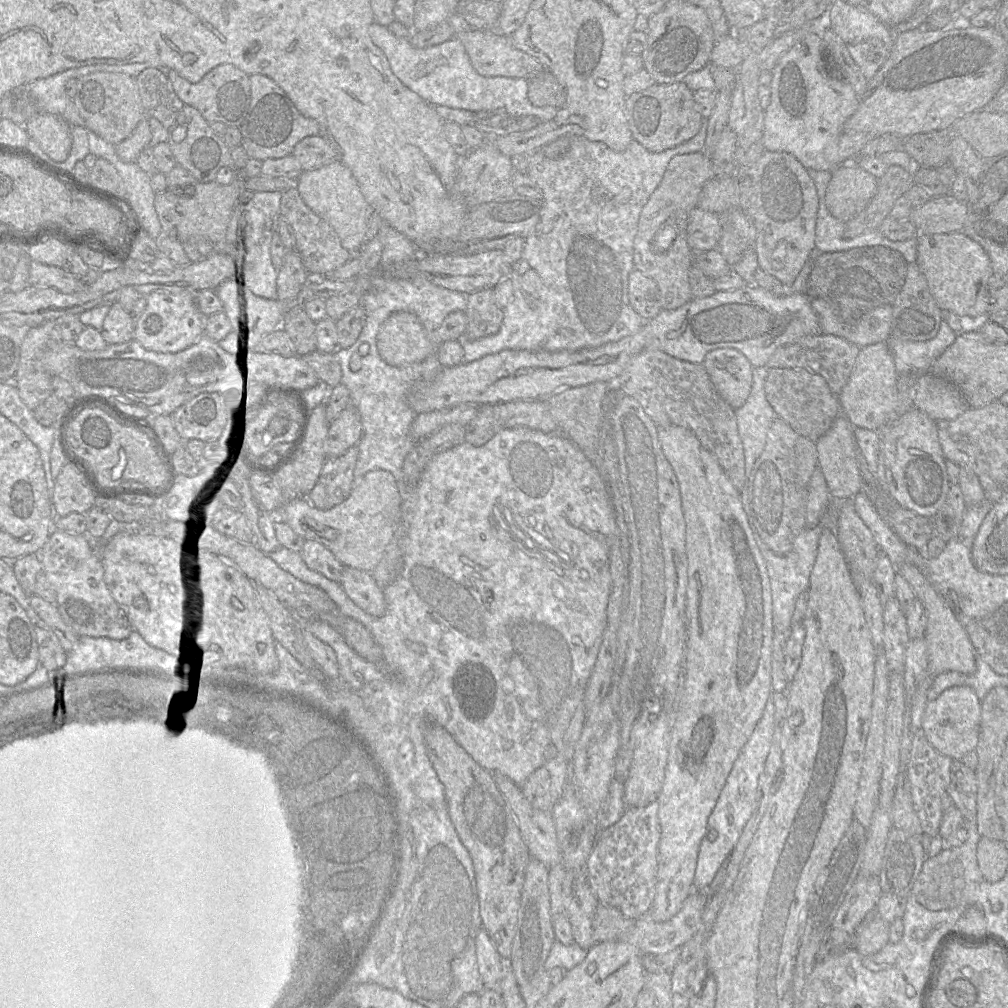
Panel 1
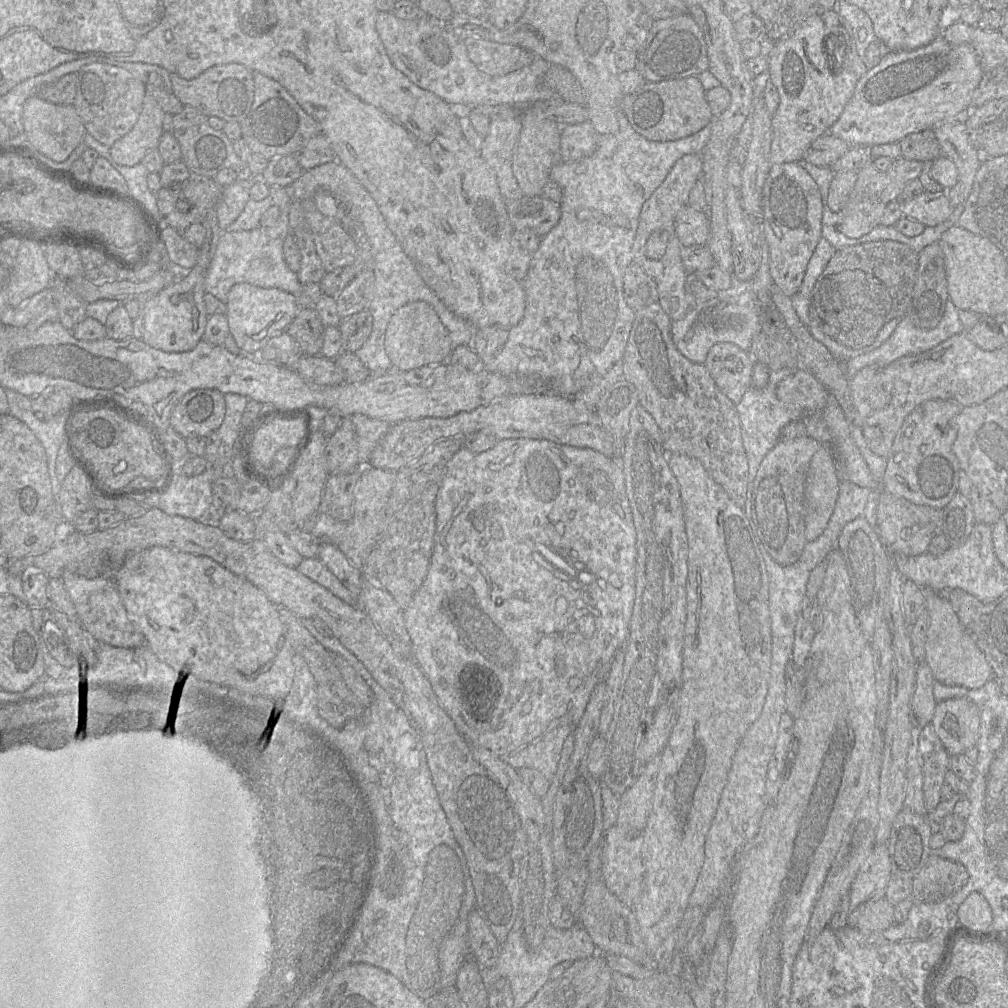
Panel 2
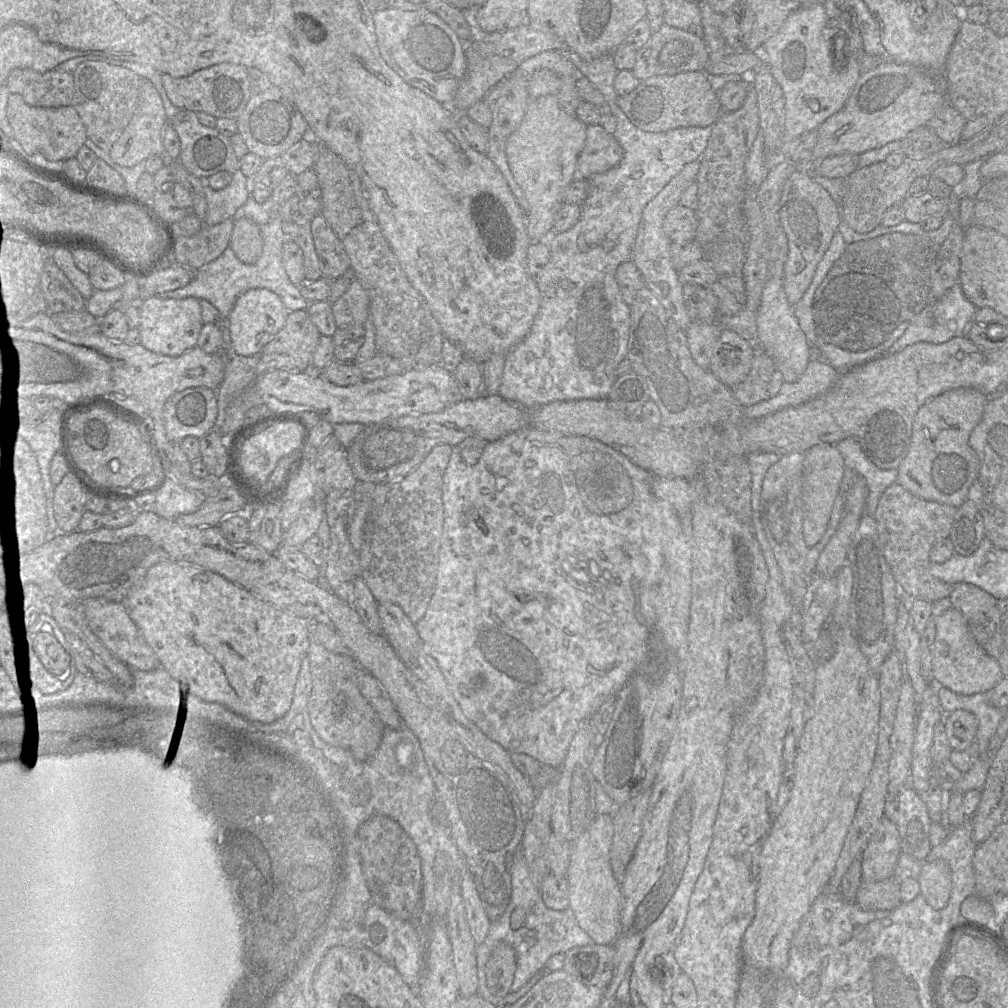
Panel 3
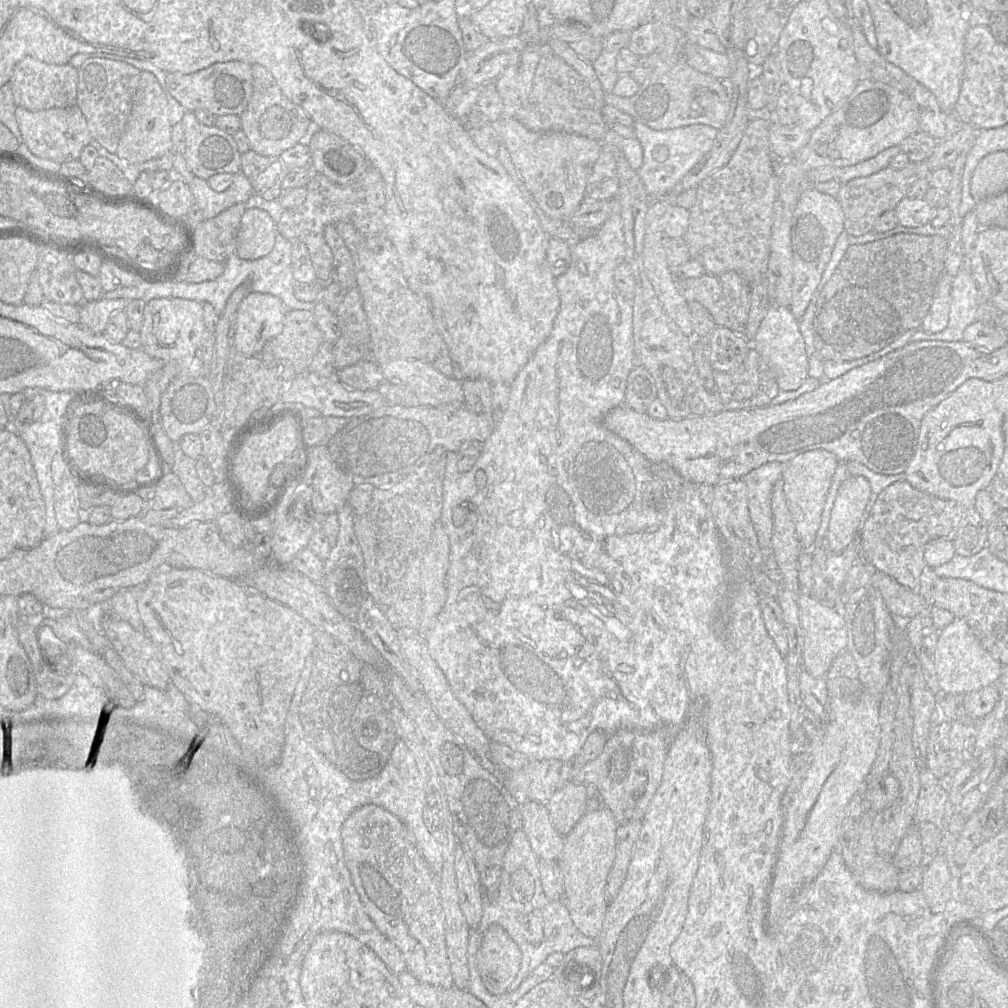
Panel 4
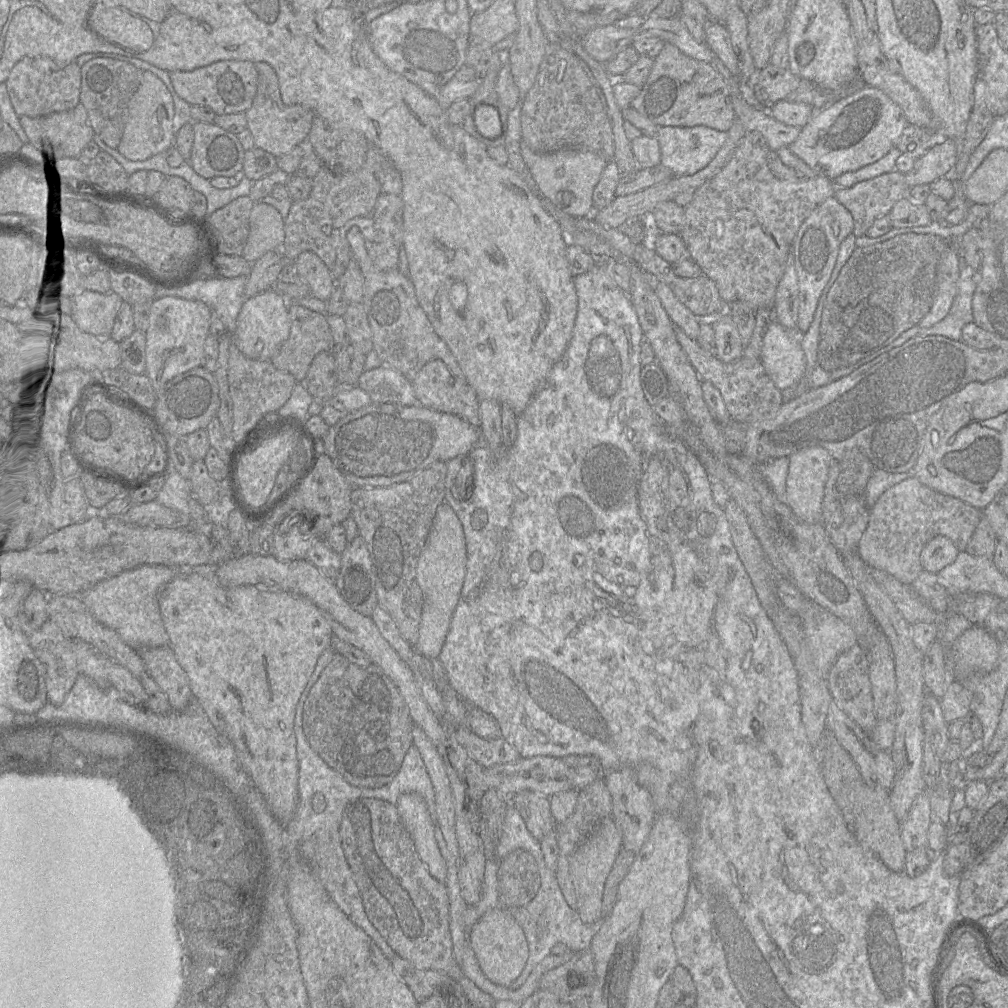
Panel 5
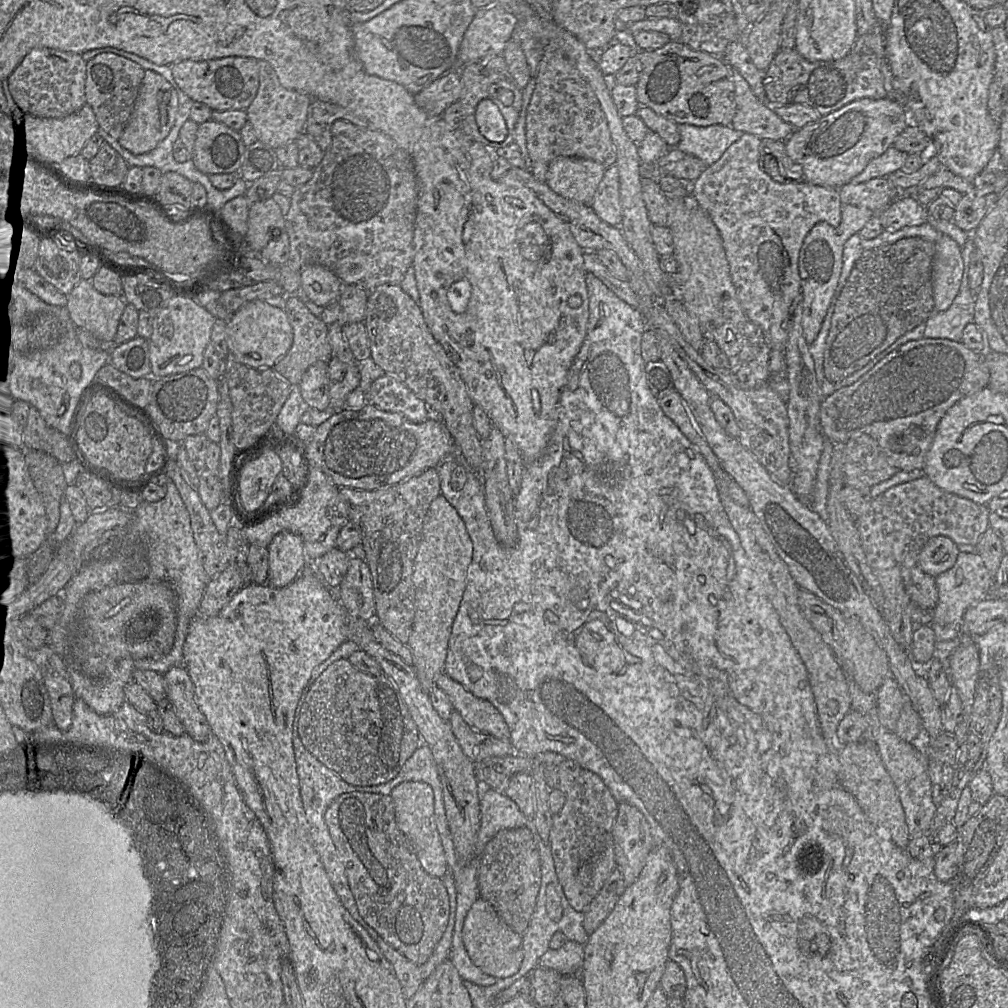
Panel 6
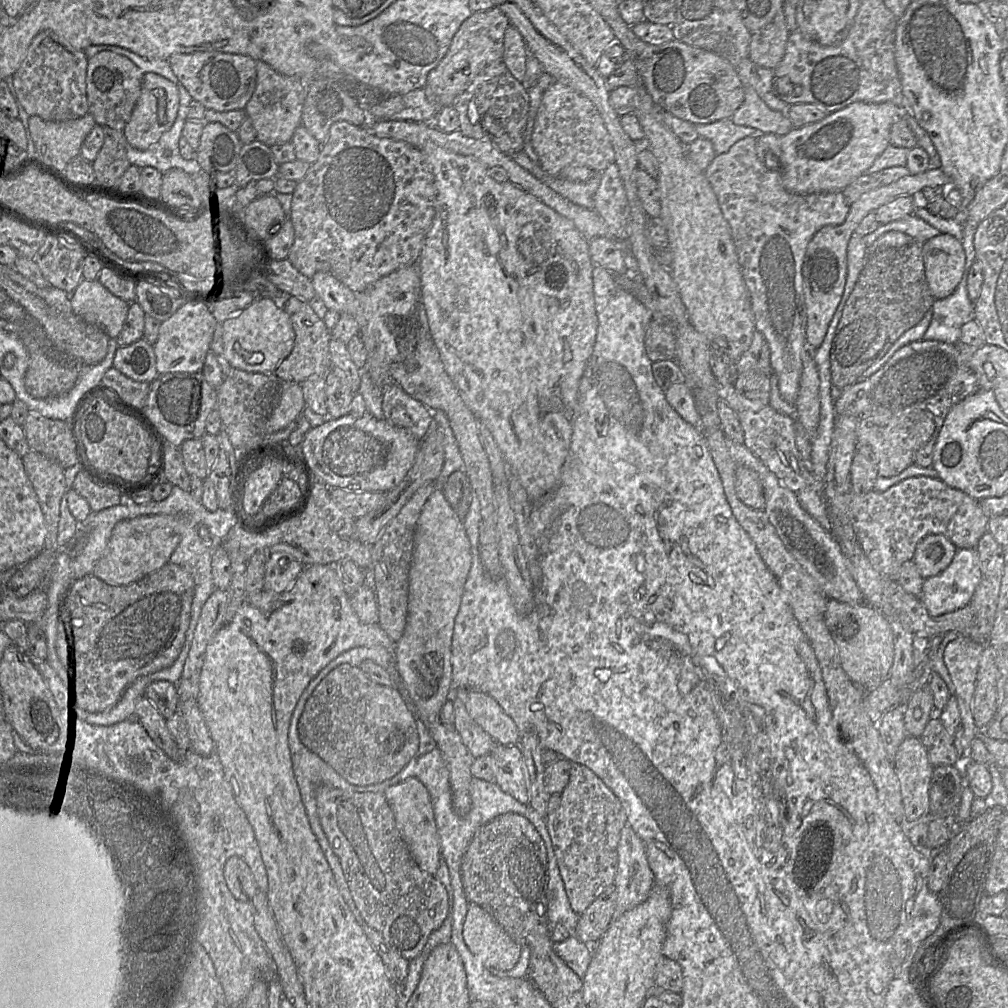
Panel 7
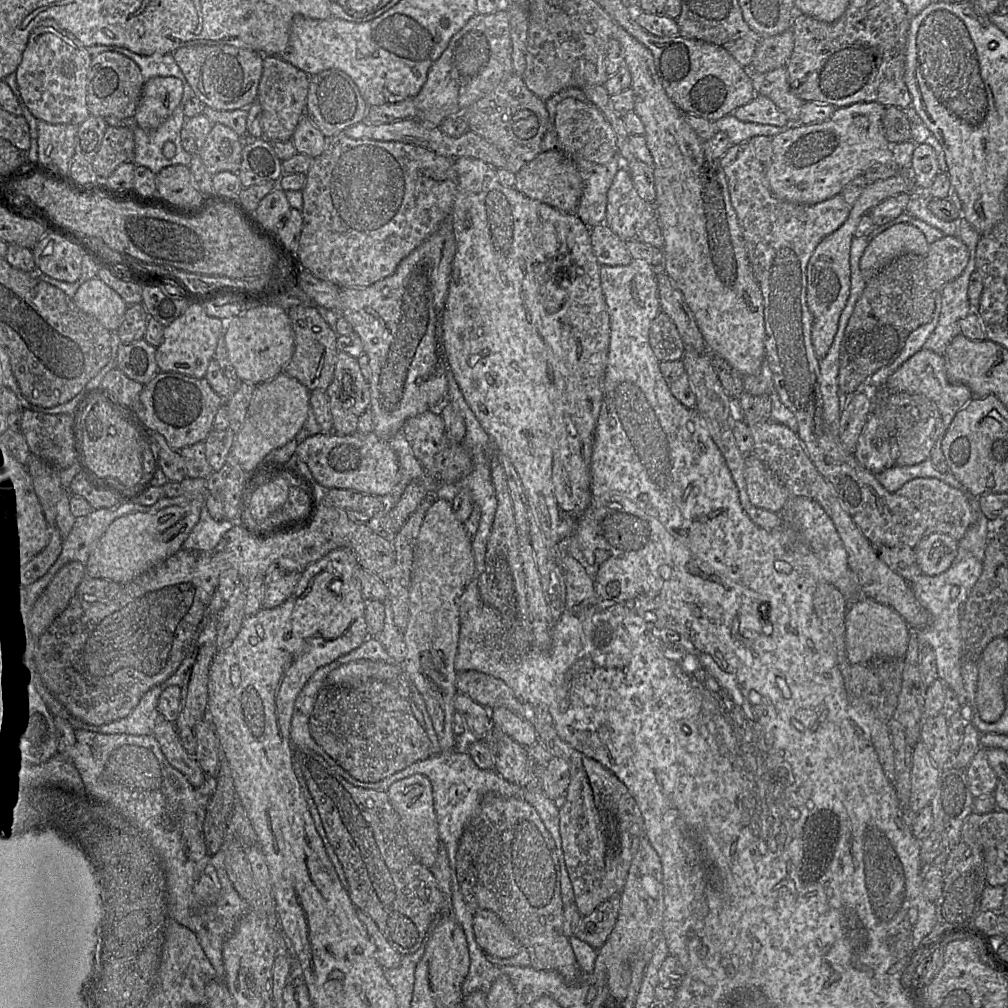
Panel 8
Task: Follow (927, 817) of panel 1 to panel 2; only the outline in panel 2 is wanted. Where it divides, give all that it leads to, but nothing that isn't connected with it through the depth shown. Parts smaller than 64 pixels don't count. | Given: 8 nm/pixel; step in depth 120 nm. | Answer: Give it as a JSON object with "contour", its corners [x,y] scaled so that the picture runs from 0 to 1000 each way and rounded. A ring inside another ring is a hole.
{"contour":[[[920,718],[912,730],[912,757],[916,766],[916,789],[921,806],[927,805],[935,794],[934,781],[938,766],[943,763],[942,751],[925,718]]]}

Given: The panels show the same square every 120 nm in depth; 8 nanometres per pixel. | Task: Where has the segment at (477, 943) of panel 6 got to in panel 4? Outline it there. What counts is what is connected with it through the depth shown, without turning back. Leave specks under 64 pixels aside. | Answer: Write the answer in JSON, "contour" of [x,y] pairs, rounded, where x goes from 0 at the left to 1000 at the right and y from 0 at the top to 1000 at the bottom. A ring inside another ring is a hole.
{"contour":[[[487,919],[480,928],[474,945],[474,958],[484,983],[491,987],[505,984],[518,954],[512,935],[496,919]]]}

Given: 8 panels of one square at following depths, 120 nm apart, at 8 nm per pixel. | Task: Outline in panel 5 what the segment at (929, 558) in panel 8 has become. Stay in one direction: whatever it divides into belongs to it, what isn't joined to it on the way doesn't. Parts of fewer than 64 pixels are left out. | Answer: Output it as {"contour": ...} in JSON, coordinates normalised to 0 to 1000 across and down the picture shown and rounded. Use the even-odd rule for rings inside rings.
{"contour":[[[928,532],[914,548],[914,560],[918,566],[931,569],[938,562],[947,558],[952,547],[947,540],[938,532]]]}

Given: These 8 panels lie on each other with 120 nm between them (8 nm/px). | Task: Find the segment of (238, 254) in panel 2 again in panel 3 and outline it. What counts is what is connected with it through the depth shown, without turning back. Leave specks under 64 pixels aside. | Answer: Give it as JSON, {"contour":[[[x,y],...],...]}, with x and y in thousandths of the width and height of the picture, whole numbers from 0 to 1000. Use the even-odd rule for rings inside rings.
{"contour":[[[277,213],[270,215],[264,222],[258,223],[261,247],[252,262],[238,259],[230,246],[226,246],[214,258],[197,267],[195,274],[185,284],[155,294],[174,297],[186,295],[205,297],[214,304],[220,314],[225,315],[238,292],[248,287],[264,286],[275,291],[287,309],[306,307],[310,300],[305,298],[299,292],[297,284],[288,278],[281,262],[281,242],[284,239],[284,234],[281,230],[282,220],[286,219],[281,219]]]}

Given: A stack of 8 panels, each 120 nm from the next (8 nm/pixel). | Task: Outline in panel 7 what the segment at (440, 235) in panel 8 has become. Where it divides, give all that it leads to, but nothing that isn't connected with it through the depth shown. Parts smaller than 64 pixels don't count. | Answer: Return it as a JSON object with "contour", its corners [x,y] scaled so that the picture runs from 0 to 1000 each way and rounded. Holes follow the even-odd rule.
{"contour":[[[414,263],[399,265],[381,274],[358,290],[347,288],[330,273],[324,270],[314,270],[309,276],[313,290],[313,297],[317,298],[325,308],[336,312],[349,313],[357,323],[357,335],[365,351],[363,370],[376,384],[382,384],[388,379],[386,365],[390,360],[403,357],[413,346],[417,337],[429,336],[425,316],[420,301],[417,299],[418,279]]]}

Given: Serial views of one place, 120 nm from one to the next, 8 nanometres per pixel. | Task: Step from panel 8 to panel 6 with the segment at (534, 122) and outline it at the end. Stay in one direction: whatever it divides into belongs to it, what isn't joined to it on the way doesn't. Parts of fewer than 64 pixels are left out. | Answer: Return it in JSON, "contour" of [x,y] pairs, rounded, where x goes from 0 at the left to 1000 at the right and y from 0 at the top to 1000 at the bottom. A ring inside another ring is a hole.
{"contour":[[[490,56],[482,60],[464,63],[455,72],[457,77],[457,94],[455,97],[458,106],[457,130],[466,138],[485,147],[488,151],[509,142],[511,123],[518,106],[518,89],[513,86],[505,72],[499,56]],[[479,98],[488,100],[495,107],[501,118],[504,131],[499,141],[490,142],[484,140],[474,128],[471,120],[471,109],[473,103]]]}

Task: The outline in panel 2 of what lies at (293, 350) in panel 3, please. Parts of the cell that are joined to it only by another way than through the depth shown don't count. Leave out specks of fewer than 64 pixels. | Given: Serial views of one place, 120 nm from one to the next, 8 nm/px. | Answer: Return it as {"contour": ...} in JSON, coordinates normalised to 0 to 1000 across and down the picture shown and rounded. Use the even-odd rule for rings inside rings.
{"contour":[[[312,305],[298,308],[284,329],[294,338],[300,352],[317,351],[321,322]]]}

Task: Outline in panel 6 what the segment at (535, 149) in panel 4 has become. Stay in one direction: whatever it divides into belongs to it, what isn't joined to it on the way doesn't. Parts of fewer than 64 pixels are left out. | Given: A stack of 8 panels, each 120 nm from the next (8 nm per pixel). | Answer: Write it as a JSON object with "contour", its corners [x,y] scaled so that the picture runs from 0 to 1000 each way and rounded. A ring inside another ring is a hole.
{"contour":[[[553,156],[544,164],[541,182],[554,193],[584,203],[600,169],[586,158]]]}

